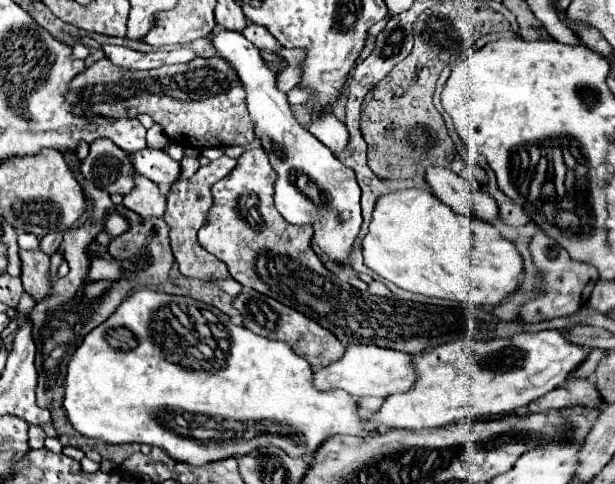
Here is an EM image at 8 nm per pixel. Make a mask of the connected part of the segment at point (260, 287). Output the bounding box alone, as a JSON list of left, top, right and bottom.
[199,148,523,354]

